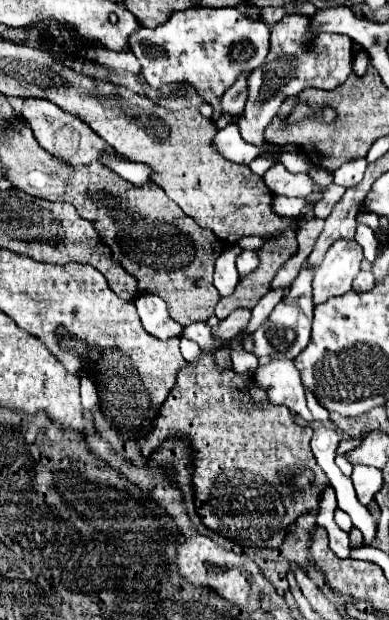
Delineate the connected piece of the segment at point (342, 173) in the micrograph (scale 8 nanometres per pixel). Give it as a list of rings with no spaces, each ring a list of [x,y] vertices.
[[[361,157],[361,159],[353,159],[345,165],[341,165],[337,171],[333,171],[333,181],[345,189],[349,187],[355,187],[361,179],[363,179],[363,173],[365,173],[365,167],[367,167],[367,159]]]

